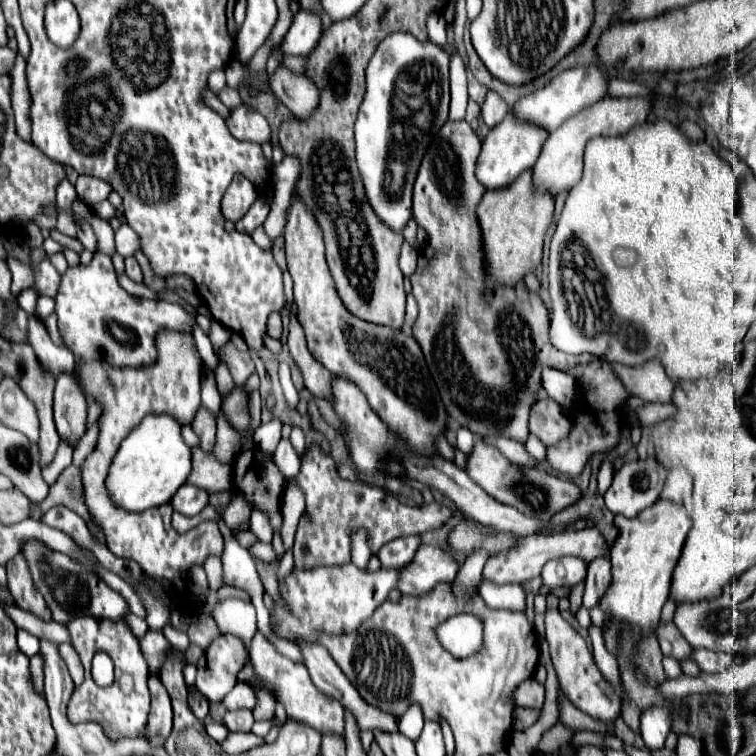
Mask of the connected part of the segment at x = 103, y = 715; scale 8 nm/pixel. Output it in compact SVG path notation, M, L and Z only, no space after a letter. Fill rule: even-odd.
M75 617L65 623L71 645L81 657L85 667L85 681L83 685L75 687L71 701L67 705L67 717L71 723L87 723L95 721L103 727L109 739L119 737L137 737L145 729L147 715L149 715L149 665L143 657L139 637L133 635L125 621L109 621L109 619L95 619L95 617ZM97 651L109 653L115 663L115 681L109 687L99 687L91 679L91 659Z

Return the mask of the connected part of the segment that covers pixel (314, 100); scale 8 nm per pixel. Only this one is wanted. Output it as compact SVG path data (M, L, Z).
M277 69L269 79L269 87L275 97L303 121L307 121L319 107L319 87L305 75L293 75L287 73L287 69Z

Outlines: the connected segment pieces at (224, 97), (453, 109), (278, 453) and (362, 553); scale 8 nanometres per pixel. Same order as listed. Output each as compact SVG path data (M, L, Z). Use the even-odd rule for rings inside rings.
M225 87L225 89L221 91L219 99L221 99L229 109L235 109L235 107L241 105L241 97L239 97L239 93L237 93L235 89L229 89L229 87Z
M459 55L450 59L449 78L451 97L449 119L459 121L459 119L465 117L469 98L466 67L463 65L463 61L459 59Z
M281 439L273 455L275 455L275 463L279 463L279 469L287 479L293 479L295 473L299 473L299 455L289 439Z
M357 531L351 539L353 539L353 541L351 541L351 543L353 543L351 561L353 561L359 569L365 571L365 567L367 567L367 563L369 563L369 559L371 559L371 551L369 551L369 547L367 547L367 533L365 533L365 531Z

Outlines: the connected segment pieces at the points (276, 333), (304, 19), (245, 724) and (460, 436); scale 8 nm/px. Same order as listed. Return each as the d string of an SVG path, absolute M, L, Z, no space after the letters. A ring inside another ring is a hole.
M273 313L273 315L271 315L271 321L269 321L269 325L267 325L267 333L269 333L269 337L273 337L273 339L281 339L281 335L283 335L283 325L281 325L281 315L279 315L279 313Z
M301 9L295 15L295 19L293 19L293 23L285 35L281 51L283 53L295 53L295 55L299 55L299 53L309 55L317 47L321 35L323 35L321 17L317 13L309 13L307 9Z
M237 709L237 711L227 711L225 715L225 725L229 731L251 731L253 725L253 711L251 709Z
M461 427L459 431L457 431L457 447L463 451L463 453L469 453L471 451L471 443L475 441L475 435L469 431L469 429L465 429L465 427Z

